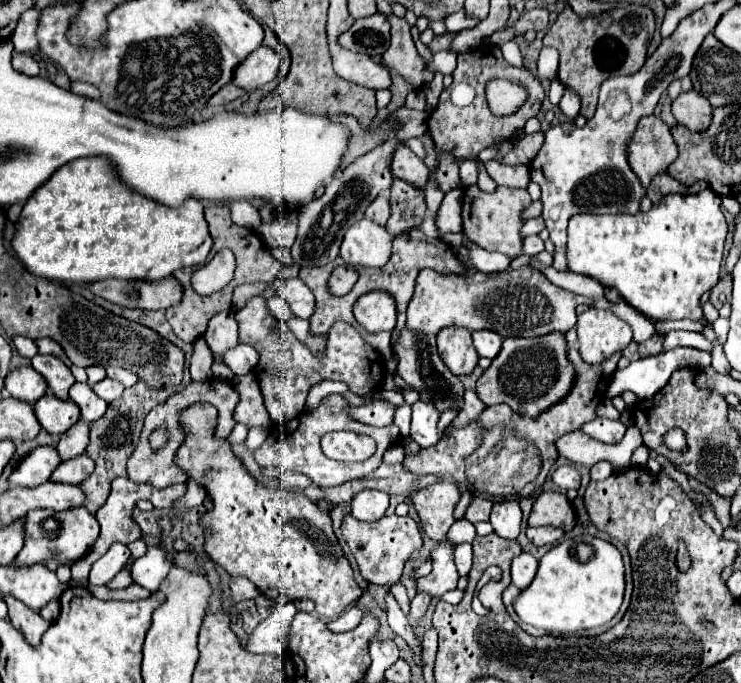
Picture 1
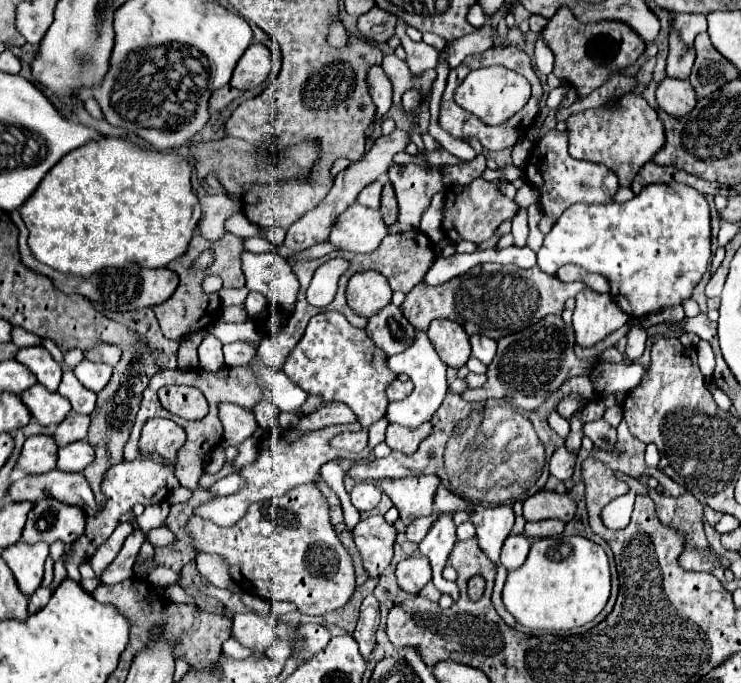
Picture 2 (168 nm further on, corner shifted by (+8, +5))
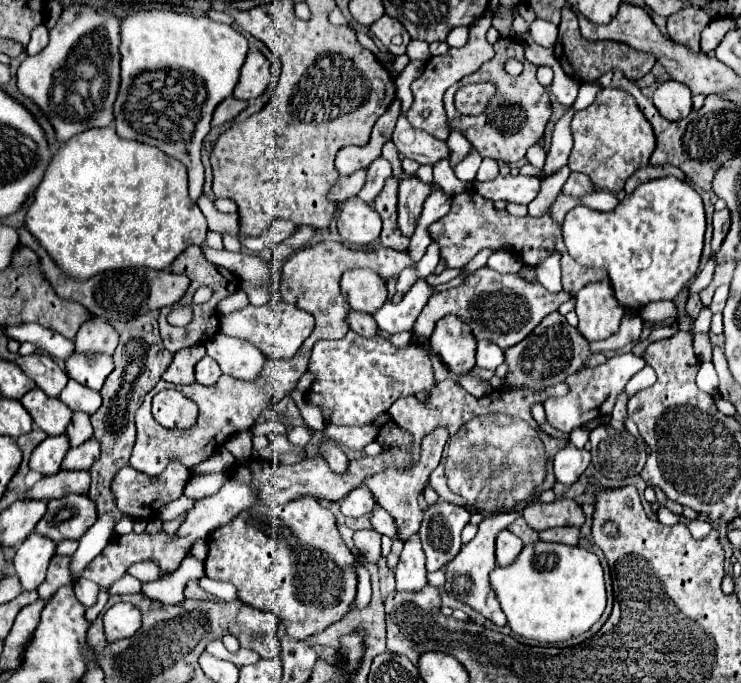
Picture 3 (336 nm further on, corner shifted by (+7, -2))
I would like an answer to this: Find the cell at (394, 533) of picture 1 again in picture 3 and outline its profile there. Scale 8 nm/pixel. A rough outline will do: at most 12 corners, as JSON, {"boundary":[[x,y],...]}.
{"boundary":[[358,530],[354,544],[366,562],[382,558],[380,534]]}

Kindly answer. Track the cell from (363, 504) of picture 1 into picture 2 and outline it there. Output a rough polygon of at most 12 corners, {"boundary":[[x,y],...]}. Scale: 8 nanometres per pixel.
{"boundary":[[371,481],[357,483],[349,493],[357,511],[375,509],[381,491]]}

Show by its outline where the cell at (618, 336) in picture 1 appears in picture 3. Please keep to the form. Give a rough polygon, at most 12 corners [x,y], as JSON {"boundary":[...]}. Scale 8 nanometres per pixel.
{"boundary":[[612,286],[576,294],[580,334],[594,342],[618,332],[624,308]]}

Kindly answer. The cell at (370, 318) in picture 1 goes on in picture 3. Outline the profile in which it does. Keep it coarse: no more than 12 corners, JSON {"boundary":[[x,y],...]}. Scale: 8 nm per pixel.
{"boundary":[[366,268],[344,272],[342,296],[374,314],[388,298],[384,280]]}

